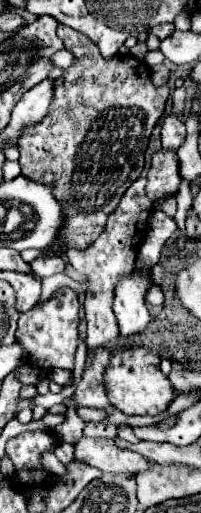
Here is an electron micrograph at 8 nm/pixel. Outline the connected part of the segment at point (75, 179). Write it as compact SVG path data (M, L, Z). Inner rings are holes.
M61 24L57 34L63 40L65 48L75 56L75 62L67 68L65 76L57 78L57 90L49 114L43 118L43 122L27 128L19 138L19 164L23 176L43 184L51 182L55 186L55 196L59 196L63 208L67 210L67 234L59 236L59 240L65 240L67 246L87 248L103 232L107 214L115 210L127 186L131 186L131 182L141 176L143 154L147 150L155 122L165 112L169 88L155 88L151 84L151 70L143 60L135 60L131 56L115 56L113 62L107 62L101 58L95 42L91 42L91 38L79 34L77 30Z

